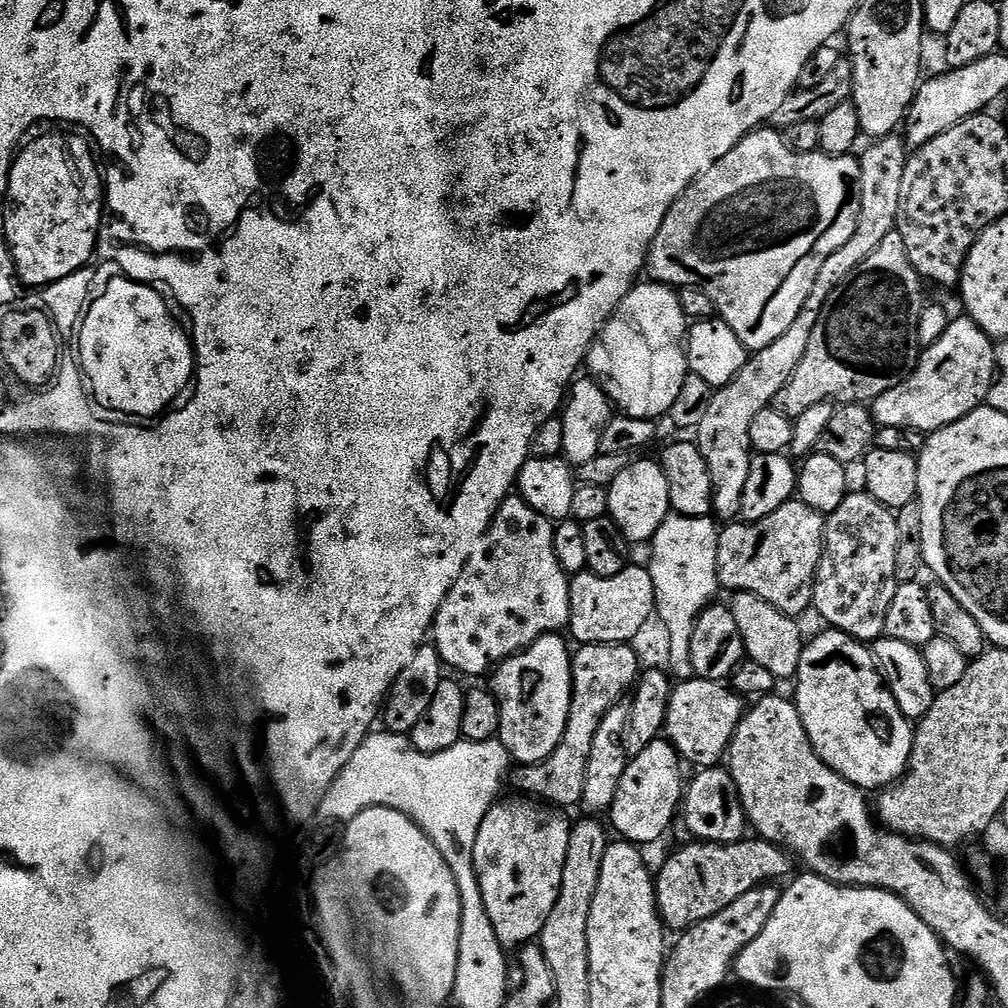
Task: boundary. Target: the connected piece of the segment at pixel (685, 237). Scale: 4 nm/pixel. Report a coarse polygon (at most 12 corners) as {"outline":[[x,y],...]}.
{"outline":[[761,126],[648,251],[758,353],[858,226],[855,155]]}

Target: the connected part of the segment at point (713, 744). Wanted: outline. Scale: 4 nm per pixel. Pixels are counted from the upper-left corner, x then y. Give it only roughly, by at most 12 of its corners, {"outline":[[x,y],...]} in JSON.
{"outline":[[681,679],[664,732],[689,765],[715,768],[744,717],[727,683]]}

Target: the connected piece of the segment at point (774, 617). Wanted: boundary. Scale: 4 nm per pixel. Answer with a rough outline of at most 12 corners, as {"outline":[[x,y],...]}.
{"outline":[[738,592],[730,607],[747,659],[791,681],[806,636],[766,598]]}

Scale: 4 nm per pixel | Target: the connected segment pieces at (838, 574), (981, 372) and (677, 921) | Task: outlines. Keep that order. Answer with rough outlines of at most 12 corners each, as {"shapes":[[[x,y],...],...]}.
{"shapes":[[[868,491],[827,517],[812,608],[884,636],[898,522]],[[953,319],[910,378],[871,401],[880,428],[931,434],[987,401],[996,344]],[[763,838],[693,842],[655,877],[669,929],[793,875]]]}

